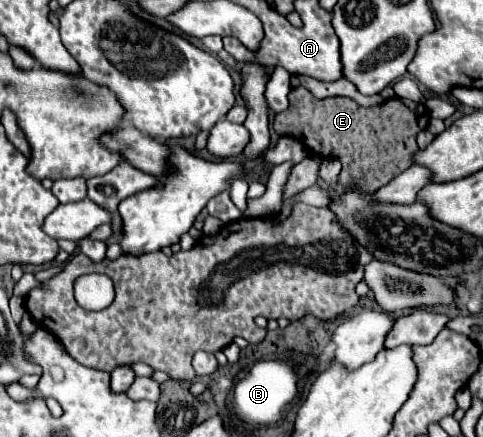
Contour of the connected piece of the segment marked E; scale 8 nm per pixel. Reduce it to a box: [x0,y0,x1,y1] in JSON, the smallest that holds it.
[274,89,430,193]

